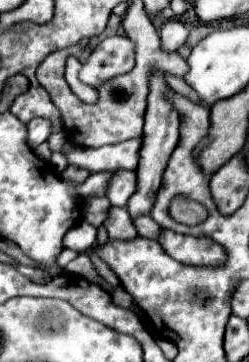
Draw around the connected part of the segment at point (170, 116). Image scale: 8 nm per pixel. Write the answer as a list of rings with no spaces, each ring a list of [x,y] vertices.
[[[154,72],[150,80],[150,94],[148,94],[148,110],[146,110],[146,124],[144,124],[144,136],[142,136],[142,146],[140,146],[140,160],[136,168],[136,178],[138,178],[138,188],[132,194],[132,200],[128,200],[128,212],[130,218],[136,220],[136,216],[148,216],[152,210],[152,204],[156,202],[156,192],[160,188],[160,178],[164,174],[164,168],[168,164],[168,158],[178,142],[178,112],[164,100],[166,82],[160,72]]]

